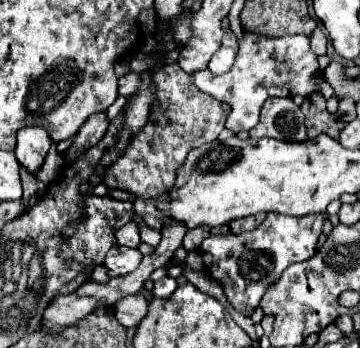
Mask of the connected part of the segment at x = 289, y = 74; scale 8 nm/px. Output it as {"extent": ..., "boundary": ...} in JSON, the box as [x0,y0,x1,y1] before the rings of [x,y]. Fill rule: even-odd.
{"extent":[194,30,322,134],"boundary":[[[244,30],[244,38],[238,42],[238,54],[232,64],[232,68],[222,76],[212,76],[210,70],[196,72],[194,84],[210,94],[212,98],[228,104],[230,116],[224,124],[226,130],[232,130],[238,134],[240,130],[252,130],[258,124],[258,114],[266,98],[282,96],[310,96],[314,92],[320,92],[320,86],[314,82],[314,78],[322,78],[318,58],[310,50],[310,40],[306,36],[280,36],[270,38],[264,34],[254,34]]]}

